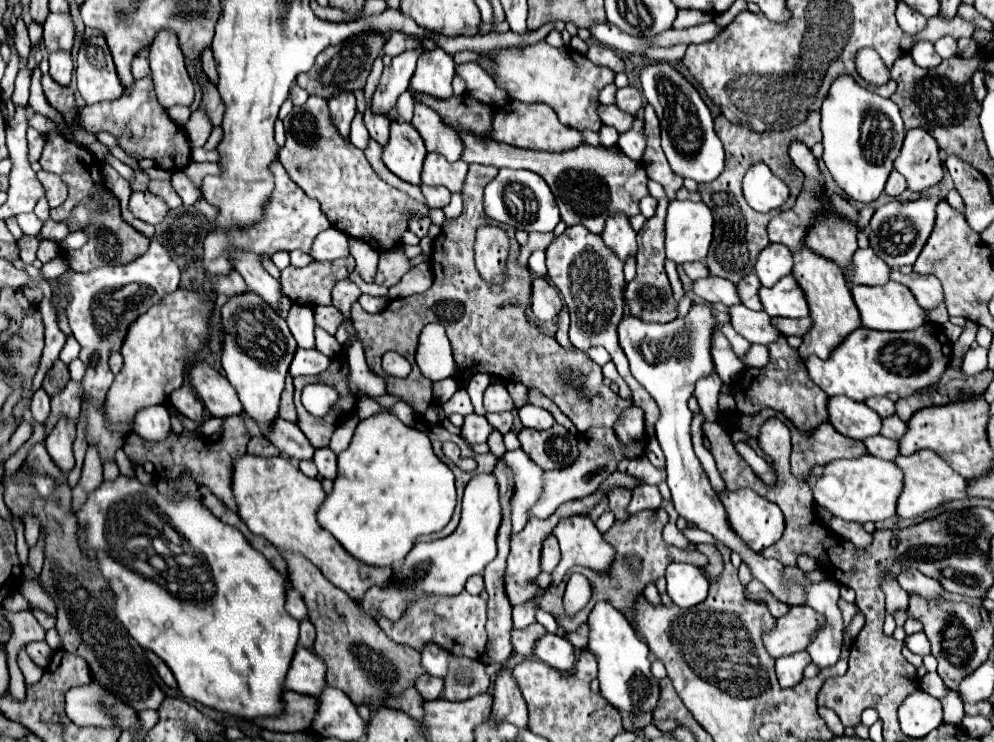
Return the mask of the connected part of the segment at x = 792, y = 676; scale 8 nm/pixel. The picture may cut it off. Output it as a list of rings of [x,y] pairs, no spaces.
[[[796,652],[788,656],[780,656],[776,660],[776,676],[782,688],[796,686],[802,680],[802,670],[810,664],[810,656],[806,652]]]

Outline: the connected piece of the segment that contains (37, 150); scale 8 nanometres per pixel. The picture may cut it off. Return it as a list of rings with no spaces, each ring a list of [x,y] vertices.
[[[29,127],[26,133],[28,141],[28,160],[35,163],[39,160],[46,139],[34,128]]]

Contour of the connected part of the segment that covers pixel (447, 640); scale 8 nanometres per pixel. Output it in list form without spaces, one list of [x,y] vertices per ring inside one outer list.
[[[466,590],[458,596],[426,596],[426,600],[418,600],[410,612],[398,622],[390,624],[390,620],[378,620],[382,630],[388,638],[392,638],[398,644],[412,646],[414,650],[422,650],[422,644],[434,642],[446,650],[450,650],[456,656],[468,656],[468,658],[480,658],[486,650],[488,634],[486,634],[486,610],[488,604],[480,596],[472,596]]]

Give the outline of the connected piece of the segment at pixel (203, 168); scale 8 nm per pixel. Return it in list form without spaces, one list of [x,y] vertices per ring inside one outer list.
[[[190,162],[184,172],[194,180],[194,184],[200,188],[200,180],[202,176],[208,176],[208,174],[222,174],[222,168],[218,164],[196,164],[196,162]]]

